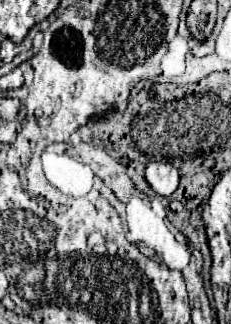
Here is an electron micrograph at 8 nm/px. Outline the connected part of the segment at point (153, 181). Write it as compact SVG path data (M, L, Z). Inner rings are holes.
M152 162L146 166L146 182L152 186L152 190L160 196L170 196L180 182L180 172L170 162Z

